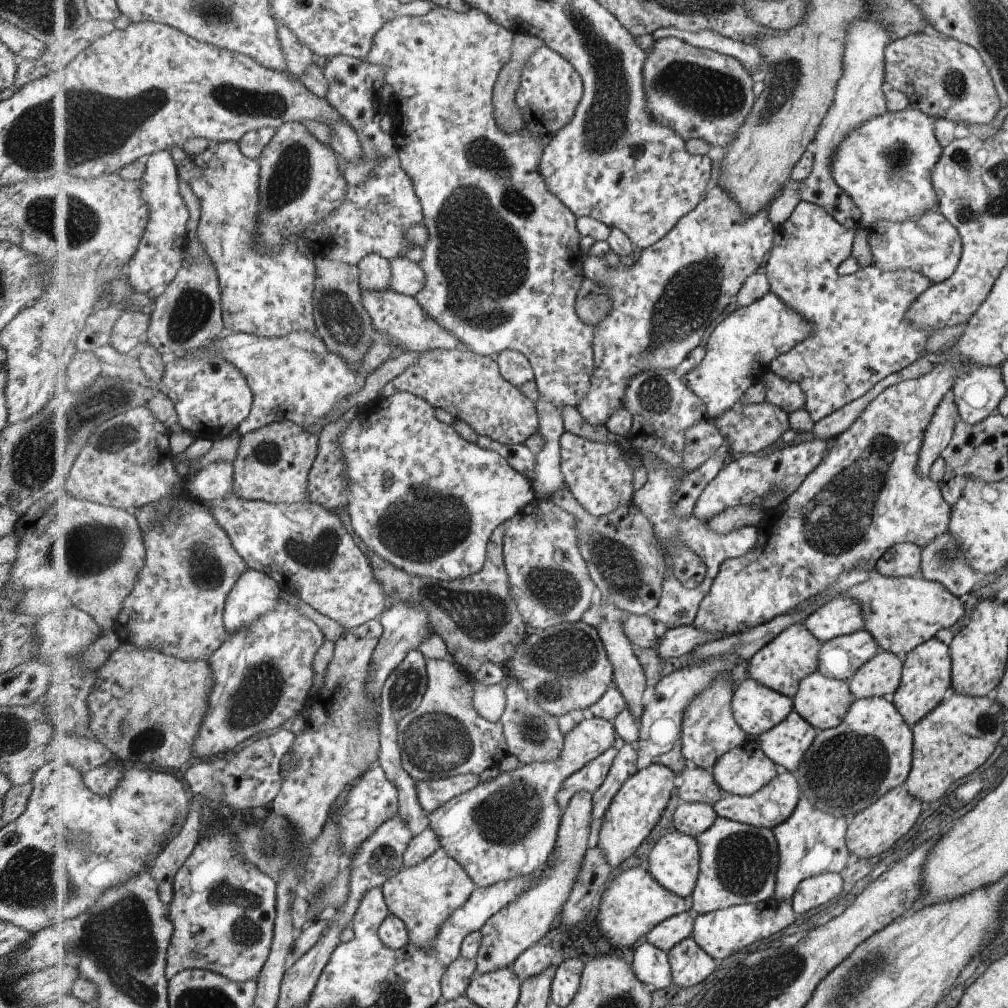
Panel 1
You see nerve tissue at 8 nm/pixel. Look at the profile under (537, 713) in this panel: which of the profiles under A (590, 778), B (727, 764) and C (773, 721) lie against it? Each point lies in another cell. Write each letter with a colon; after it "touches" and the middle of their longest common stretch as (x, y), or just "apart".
A: apart
B: apart
C: apart

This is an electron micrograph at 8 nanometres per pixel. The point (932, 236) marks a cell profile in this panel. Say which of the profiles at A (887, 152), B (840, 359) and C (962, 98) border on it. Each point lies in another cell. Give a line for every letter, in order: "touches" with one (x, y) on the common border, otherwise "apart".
A: touches (902, 221)
B: touches (904, 269)
C: apart

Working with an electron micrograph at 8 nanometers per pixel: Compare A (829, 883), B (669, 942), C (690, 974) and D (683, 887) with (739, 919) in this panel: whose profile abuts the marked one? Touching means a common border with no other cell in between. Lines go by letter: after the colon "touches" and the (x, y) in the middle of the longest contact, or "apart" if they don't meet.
A: touches (793, 907)
B: touches (694, 926)
C: touches (704, 949)
D: apart

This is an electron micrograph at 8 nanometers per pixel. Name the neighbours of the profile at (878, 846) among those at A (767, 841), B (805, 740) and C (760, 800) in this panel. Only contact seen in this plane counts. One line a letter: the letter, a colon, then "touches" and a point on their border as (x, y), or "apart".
A: apart
B: apart
C: apart

